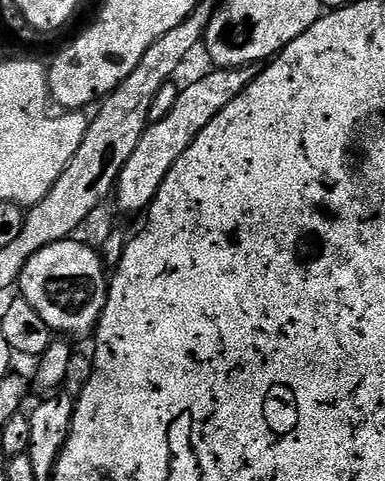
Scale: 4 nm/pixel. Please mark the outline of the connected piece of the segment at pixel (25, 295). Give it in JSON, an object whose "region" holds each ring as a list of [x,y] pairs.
{"region":[[[68,240],[41,248],[25,264],[17,283],[21,297],[37,310],[52,332],[87,334],[98,327],[107,303],[109,274],[100,251],[83,242]]]}

